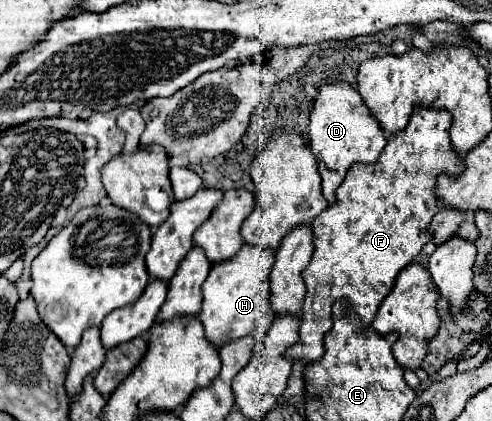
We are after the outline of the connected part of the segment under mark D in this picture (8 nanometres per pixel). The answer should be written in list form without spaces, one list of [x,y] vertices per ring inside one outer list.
[[[327,81],[319,87],[307,133],[311,139],[311,151],[319,163],[319,173],[323,179],[323,197],[327,199],[327,203],[335,201],[335,191],[343,183],[349,167],[357,161],[377,161],[379,153],[387,143],[385,133],[377,125],[377,119],[369,113],[369,107],[357,93],[357,87],[347,81]]]

